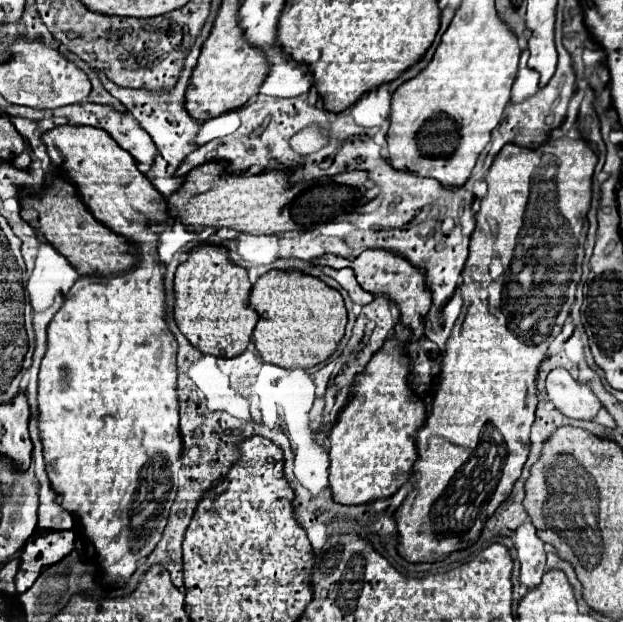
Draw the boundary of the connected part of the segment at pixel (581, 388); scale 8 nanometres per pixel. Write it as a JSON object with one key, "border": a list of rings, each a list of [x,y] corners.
{"border":[[[556,368],[548,374],[546,392],[554,408],[568,418],[592,420],[602,408],[600,400],[592,394],[592,390],[574,380],[564,368]]]}

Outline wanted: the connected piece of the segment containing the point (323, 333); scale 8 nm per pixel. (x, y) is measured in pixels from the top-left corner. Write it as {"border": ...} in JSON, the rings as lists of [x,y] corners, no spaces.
{"border":[[[272,270],[264,274],[250,294],[250,306],[258,312],[258,324],[254,328],[254,346],[264,362],[270,362],[280,368],[312,368],[324,362],[338,346],[344,336],[346,326],[346,308],[340,292],[326,286],[322,280],[304,276],[300,272],[278,272]]]}

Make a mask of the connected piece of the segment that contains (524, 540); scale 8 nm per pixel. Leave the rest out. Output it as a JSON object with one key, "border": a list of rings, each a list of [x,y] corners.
{"border":[[[528,520],[514,534],[514,548],[520,562],[520,582],[532,590],[540,584],[546,572],[546,552],[544,542],[536,536],[534,524]]]}

